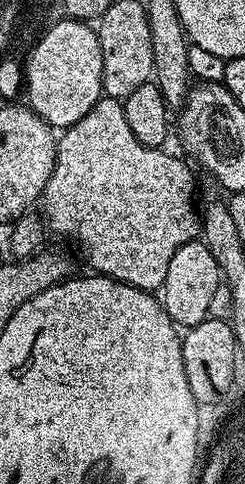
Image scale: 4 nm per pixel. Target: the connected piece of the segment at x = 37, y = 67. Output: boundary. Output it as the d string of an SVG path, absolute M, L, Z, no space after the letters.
M64 16L62 24L53 29L52 34L41 43L36 55L32 58L31 64L31 102L35 103L38 109L38 117L53 128L67 128L78 124L90 108L99 102L104 94L104 85L102 84L102 44L100 35L95 29L92 30L87 21Z

